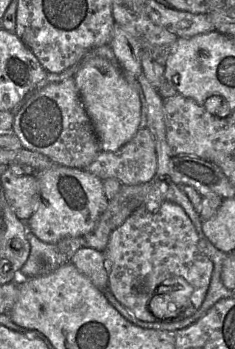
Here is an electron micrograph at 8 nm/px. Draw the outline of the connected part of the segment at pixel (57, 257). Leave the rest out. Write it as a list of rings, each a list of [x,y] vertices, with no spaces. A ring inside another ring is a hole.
[[[26,226],[25,233],[30,244],[30,253],[17,278],[32,278],[50,274],[60,266],[71,263],[71,257],[80,248],[85,248],[86,244],[84,237],[63,238],[57,244],[45,243]]]

